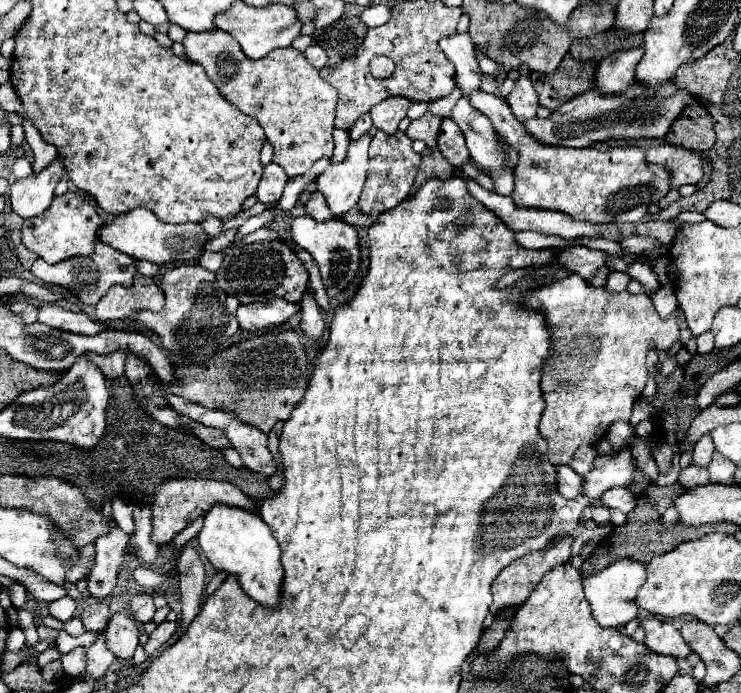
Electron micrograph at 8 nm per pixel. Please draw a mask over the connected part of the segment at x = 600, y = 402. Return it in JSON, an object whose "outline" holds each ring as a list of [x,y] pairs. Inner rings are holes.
{"outline":[[[580,275],[534,289],[522,305],[550,311],[550,351],[540,381],[546,407],[538,431],[548,443],[550,463],[568,465],[582,443],[594,445],[614,421],[630,419],[632,405],[648,379],[646,353],[652,345],[658,353],[672,347],[680,337],[678,321],[676,315],[660,319],[646,293],[610,295],[606,287],[592,287]]]}

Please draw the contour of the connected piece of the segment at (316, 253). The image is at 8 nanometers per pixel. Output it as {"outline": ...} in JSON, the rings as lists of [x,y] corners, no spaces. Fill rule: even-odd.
{"outline":[[[304,215],[292,219],[292,239],[298,247],[308,251],[316,261],[328,299],[340,295],[356,279],[360,271],[360,241],[358,241],[358,231],[352,225],[342,221],[318,223],[312,217]]]}

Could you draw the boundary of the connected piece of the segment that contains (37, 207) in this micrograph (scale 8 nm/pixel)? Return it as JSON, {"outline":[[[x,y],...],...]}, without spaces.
{"outline":[[[54,159],[50,167],[46,167],[42,173],[16,181],[10,187],[12,211],[18,213],[22,219],[42,215],[54,199],[54,187],[60,181],[62,173],[64,173],[62,161]]]}

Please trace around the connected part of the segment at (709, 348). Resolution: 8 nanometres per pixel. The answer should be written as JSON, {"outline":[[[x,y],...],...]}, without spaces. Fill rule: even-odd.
{"outline":[[[706,331],[706,333],[702,333],[698,339],[696,339],[696,351],[700,353],[700,355],[706,355],[706,353],[712,353],[714,351],[714,337],[712,337],[712,333],[710,331]]]}

